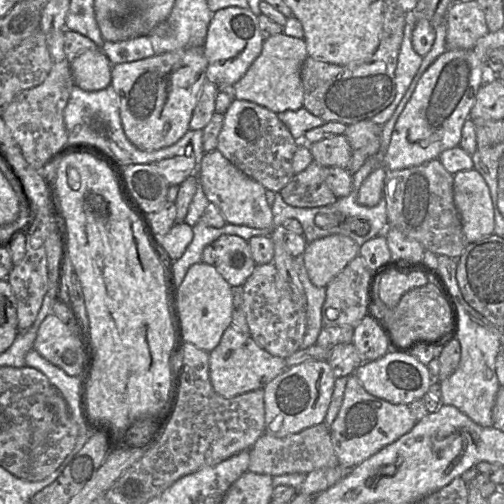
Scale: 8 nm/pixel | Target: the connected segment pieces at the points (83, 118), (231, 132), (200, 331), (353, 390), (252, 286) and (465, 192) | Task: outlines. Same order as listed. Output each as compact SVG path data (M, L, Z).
M75 85L72 88L70 98L64 109L64 124L68 133L68 143L63 147L88 145L100 150L123 166L131 164L151 164L165 158L182 156L188 145L191 145L196 162L192 176L197 178L197 189L188 208L184 222L193 227L201 220L203 212L209 204L209 200L204 194L200 183L201 161L205 155L203 149L203 130L189 129L178 142L166 148L156 151L141 150L125 135L120 118L119 96L111 85L98 91L84 91Z
M234 99L224 114L217 149L265 189L280 192L295 175L292 160L298 144L300 141L293 138L276 113L256 103Z
M196 263L188 269L178 286L178 309L185 342L210 352L219 344L224 331L232 325L232 287L214 265Z
M353 373L348 376L340 411L329 431L339 464L345 468L354 468L410 432L416 423L409 405L392 404L371 395Z
M274 263L256 265L253 273L243 285L243 310L250 329L250 336L267 352L286 359L300 349L307 328L306 308L298 306L292 299L290 289L280 276Z
M474 168L453 175L453 198L467 243L494 234L494 209L487 183Z

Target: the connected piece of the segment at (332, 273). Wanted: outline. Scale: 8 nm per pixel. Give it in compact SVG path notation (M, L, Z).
M332 234L308 243L302 258L311 282L317 287L326 287L359 255L359 248L356 241L341 234Z

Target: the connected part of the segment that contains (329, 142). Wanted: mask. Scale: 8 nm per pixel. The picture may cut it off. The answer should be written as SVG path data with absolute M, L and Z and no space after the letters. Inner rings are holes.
M344 135L323 139L309 145L313 160L326 167L348 167L352 148Z

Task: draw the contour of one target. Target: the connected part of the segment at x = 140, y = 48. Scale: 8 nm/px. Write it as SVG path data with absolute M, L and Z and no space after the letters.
M149 36L118 42L105 41L101 50L113 65L139 61L155 55Z

